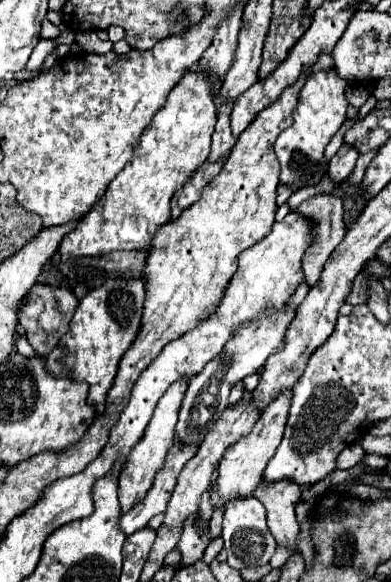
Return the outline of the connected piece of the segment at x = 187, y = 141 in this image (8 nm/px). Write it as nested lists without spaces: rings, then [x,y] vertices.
[[[188,71],[170,91],[166,105],[144,129],[134,159],[110,181],[102,199],[78,223],[78,227],[62,239],[58,247],[60,261],[106,255],[118,249],[150,249],[154,233],[170,219],[172,195],[190,181],[190,175],[208,159],[214,125],[216,107],[206,79],[200,73]]]

